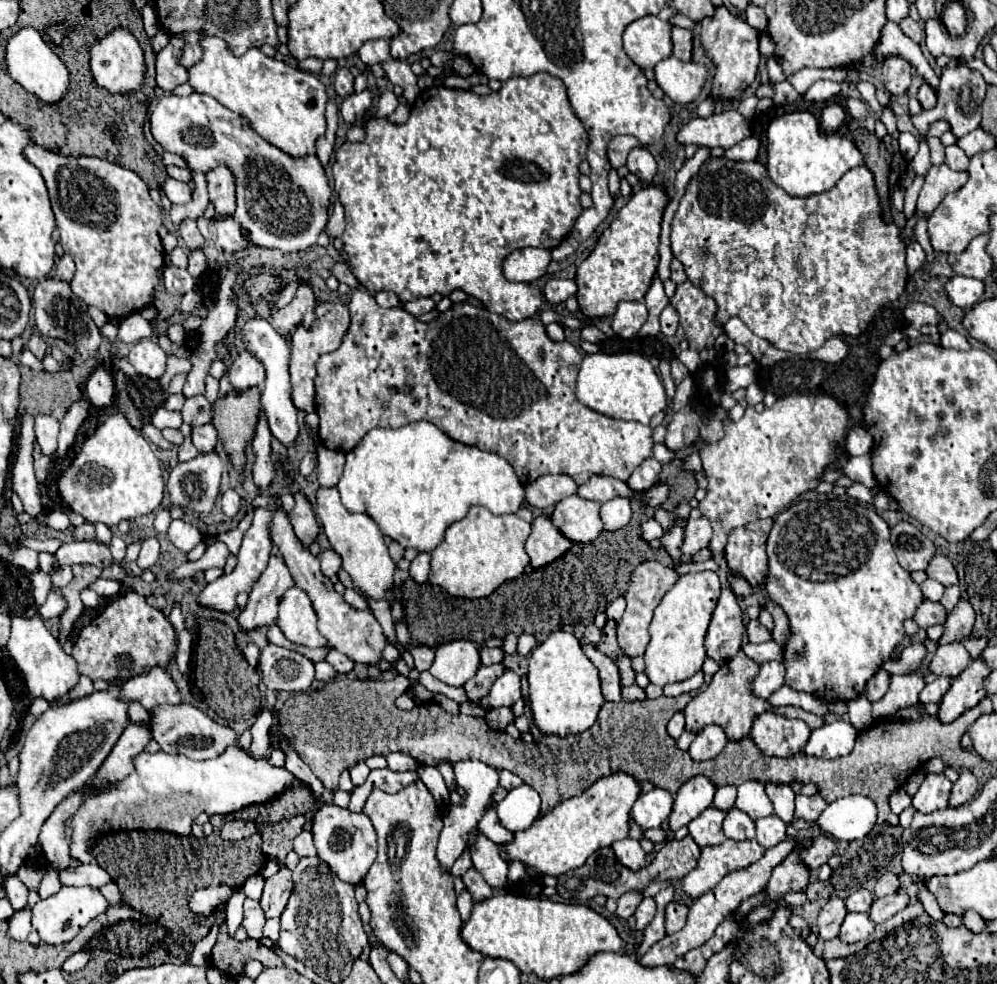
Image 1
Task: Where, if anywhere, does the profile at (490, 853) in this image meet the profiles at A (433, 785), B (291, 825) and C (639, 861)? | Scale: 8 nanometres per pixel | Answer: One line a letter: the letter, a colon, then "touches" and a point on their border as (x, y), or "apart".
A: apart
B: apart
C: apart

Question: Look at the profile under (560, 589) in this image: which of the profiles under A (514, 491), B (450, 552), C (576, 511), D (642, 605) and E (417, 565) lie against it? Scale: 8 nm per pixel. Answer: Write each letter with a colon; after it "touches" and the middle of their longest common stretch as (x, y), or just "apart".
A: apart
B: touches (472, 598)
C: touches (591, 540)
D: touches (643, 562)
E: touches (417, 582)

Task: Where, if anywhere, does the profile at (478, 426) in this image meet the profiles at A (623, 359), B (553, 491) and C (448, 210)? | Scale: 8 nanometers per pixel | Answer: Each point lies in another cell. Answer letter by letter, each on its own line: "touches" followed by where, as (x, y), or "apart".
A: touches (596, 410)
B: touches (555, 473)
C: touches (504, 315)

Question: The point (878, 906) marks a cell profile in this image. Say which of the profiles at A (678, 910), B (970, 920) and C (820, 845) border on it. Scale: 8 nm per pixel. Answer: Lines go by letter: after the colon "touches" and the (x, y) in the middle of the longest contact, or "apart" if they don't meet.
A: apart
B: apart
C: apart

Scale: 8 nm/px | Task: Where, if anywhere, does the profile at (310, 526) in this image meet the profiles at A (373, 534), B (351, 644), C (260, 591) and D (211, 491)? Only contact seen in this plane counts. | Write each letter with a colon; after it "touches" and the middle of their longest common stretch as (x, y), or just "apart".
A: touches (317, 517)
B: touches (294, 532)
C: apart
D: apart

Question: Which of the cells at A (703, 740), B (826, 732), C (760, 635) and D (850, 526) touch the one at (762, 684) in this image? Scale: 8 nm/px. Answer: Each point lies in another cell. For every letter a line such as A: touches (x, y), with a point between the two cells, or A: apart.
A: apart
B: apart
C: apart
D: touches (785, 670)

